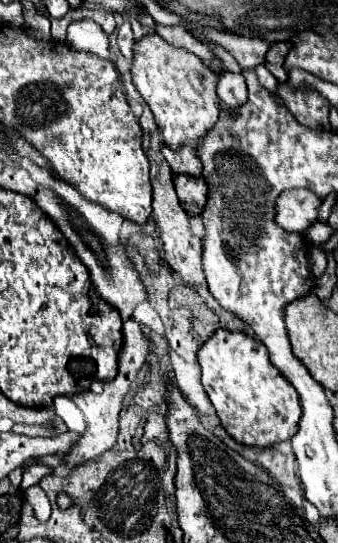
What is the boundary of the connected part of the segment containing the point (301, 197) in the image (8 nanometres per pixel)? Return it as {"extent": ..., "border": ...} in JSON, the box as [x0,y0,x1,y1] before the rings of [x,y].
{"extent":[277,188,321,232],"border":[[[305,188],[287,190],[277,202],[277,224],[285,230],[307,232],[319,218],[321,200]]]}

